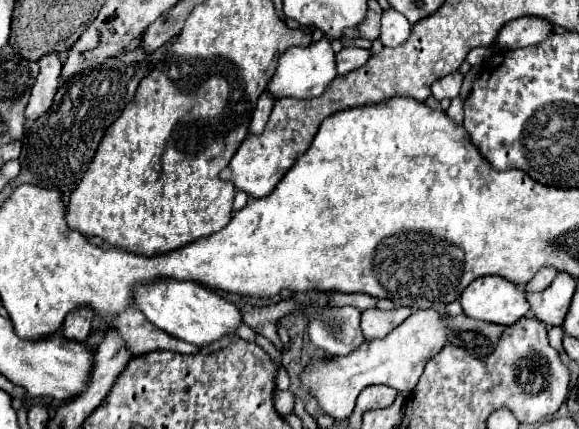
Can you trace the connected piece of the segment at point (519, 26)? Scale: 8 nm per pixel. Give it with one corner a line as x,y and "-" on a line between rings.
520,17
510,21
496,39
496,45
500,49
518,49
518,47
528,47
528,45
538,45
542,43
548,35
552,35
554,25
546,19
538,17

